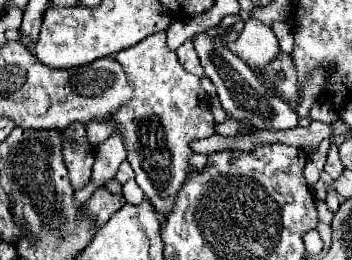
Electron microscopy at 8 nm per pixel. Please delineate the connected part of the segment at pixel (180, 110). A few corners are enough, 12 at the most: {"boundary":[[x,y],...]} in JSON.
{"boundary":[[164,31],[114,57],[134,97],[88,123],[120,123],[128,163],[166,217],[196,171],[190,143],[216,133],[208,93]]}

